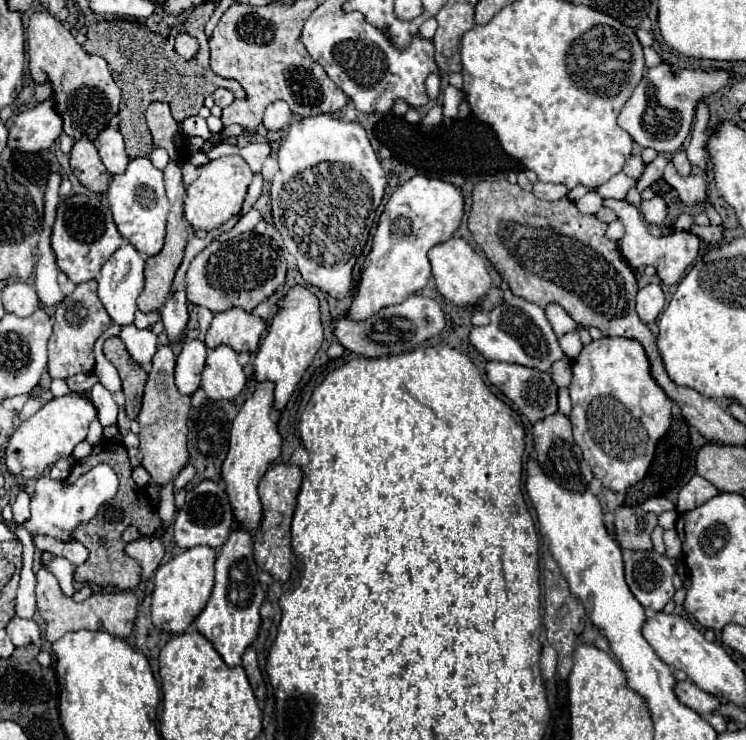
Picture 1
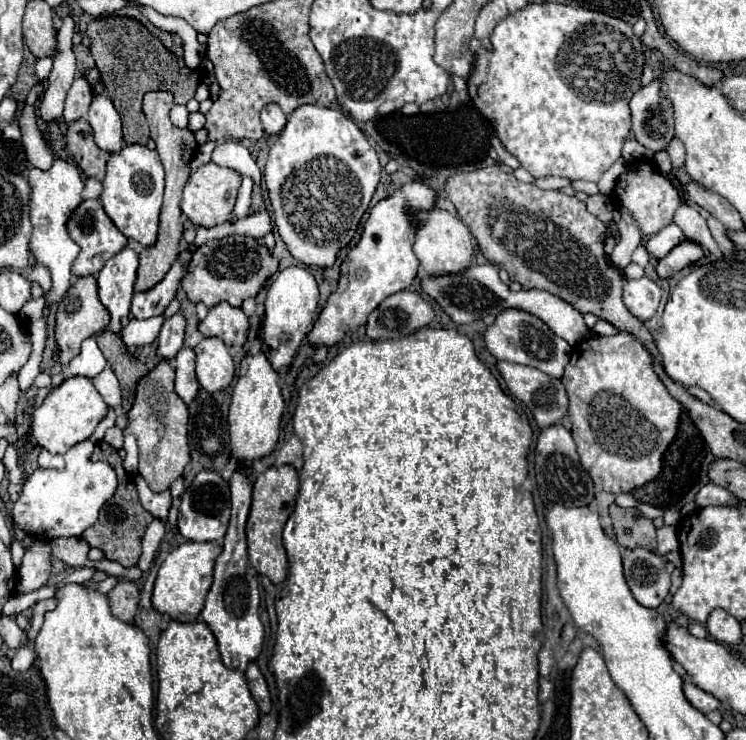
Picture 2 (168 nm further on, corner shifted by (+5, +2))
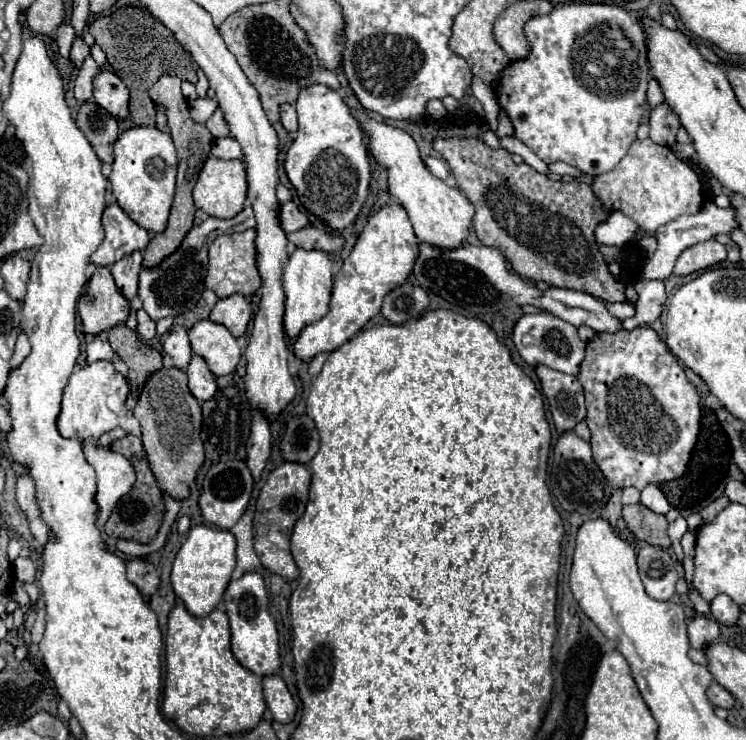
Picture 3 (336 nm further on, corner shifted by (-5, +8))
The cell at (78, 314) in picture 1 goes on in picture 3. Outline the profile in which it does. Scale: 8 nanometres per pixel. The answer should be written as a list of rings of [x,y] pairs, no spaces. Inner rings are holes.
[[[96,267],[86,289],[78,299],[78,313],[82,317],[84,333],[98,335],[120,323],[130,315],[130,303],[116,287],[108,267]]]

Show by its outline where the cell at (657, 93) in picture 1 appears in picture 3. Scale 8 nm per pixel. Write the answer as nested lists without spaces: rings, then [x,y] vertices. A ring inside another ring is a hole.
[[[666,103],[658,105],[650,113],[650,139],[660,145],[674,147],[676,143],[676,131],[680,129],[678,117],[668,109]]]

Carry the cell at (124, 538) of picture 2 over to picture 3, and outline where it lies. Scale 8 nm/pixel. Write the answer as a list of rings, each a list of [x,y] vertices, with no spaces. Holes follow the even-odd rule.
[[[126,435],[124,439],[114,441],[112,451],[118,451],[132,461],[138,479],[134,483],[134,489],[118,501],[118,505],[112,511],[104,531],[106,531],[106,535],[118,537],[118,539],[132,539],[132,541],[138,541],[138,543],[150,543],[156,537],[156,533],[162,525],[162,519],[164,519],[164,511],[166,511],[164,509],[164,493],[160,491],[160,487],[158,487],[158,483],[156,483],[156,479],[154,479],[154,475],[148,467],[148,461],[146,461],[146,455],[144,455],[144,449],[142,449],[142,441],[138,437]]]

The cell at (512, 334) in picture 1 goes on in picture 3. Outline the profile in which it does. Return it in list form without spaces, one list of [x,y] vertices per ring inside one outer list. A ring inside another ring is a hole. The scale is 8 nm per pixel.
[[[536,313],[536,315],[522,315],[522,319],[516,323],[512,339],[516,347],[520,349],[520,357],[528,365],[546,365],[550,369],[578,375],[580,363],[584,359],[586,343],[578,337],[578,331],[574,325],[562,321],[560,317],[554,317],[550,313]]]

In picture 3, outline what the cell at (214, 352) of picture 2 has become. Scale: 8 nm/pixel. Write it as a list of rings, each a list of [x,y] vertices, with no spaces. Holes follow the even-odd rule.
[[[202,319],[188,329],[188,335],[192,351],[208,363],[208,369],[216,377],[228,375],[236,369],[242,351],[224,325],[212,323],[210,319]]]

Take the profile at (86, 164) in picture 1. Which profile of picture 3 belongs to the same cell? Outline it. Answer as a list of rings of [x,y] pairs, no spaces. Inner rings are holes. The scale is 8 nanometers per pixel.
[[[86,101],[78,109],[76,123],[84,131],[86,139],[94,147],[96,155],[104,163],[112,163],[112,159],[114,159],[112,147],[114,147],[114,143],[118,139],[118,133],[120,133],[116,117],[108,115],[108,111],[104,111],[100,105],[96,105],[92,101]]]

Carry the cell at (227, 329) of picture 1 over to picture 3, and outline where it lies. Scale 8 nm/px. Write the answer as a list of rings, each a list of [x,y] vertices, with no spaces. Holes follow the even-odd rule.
[[[230,295],[218,299],[218,303],[210,311],[210,321],[228,327],[234,337],[246,333],[250,317],[252,317],[252,307],[244,295]]]

